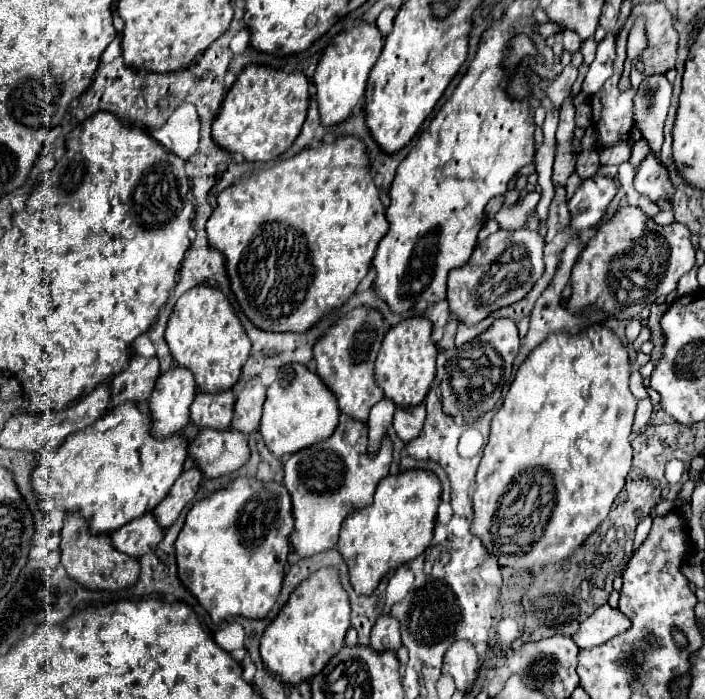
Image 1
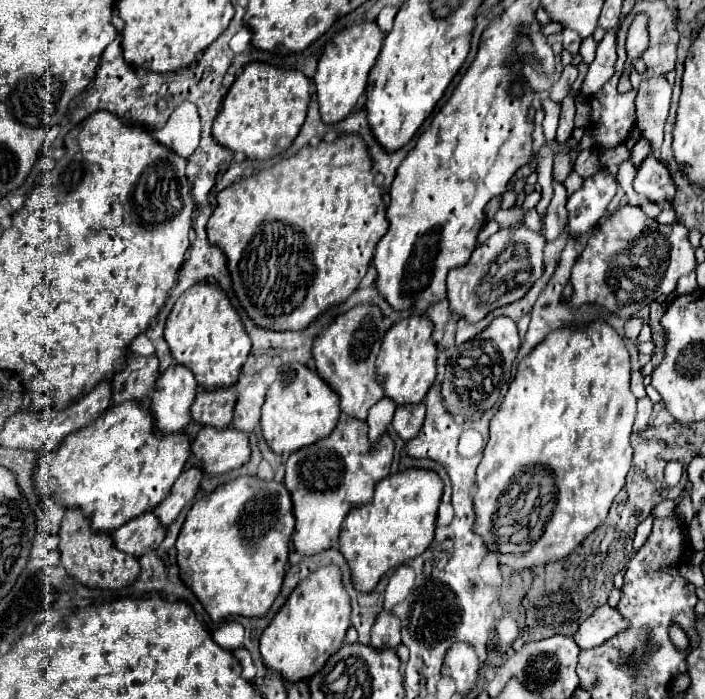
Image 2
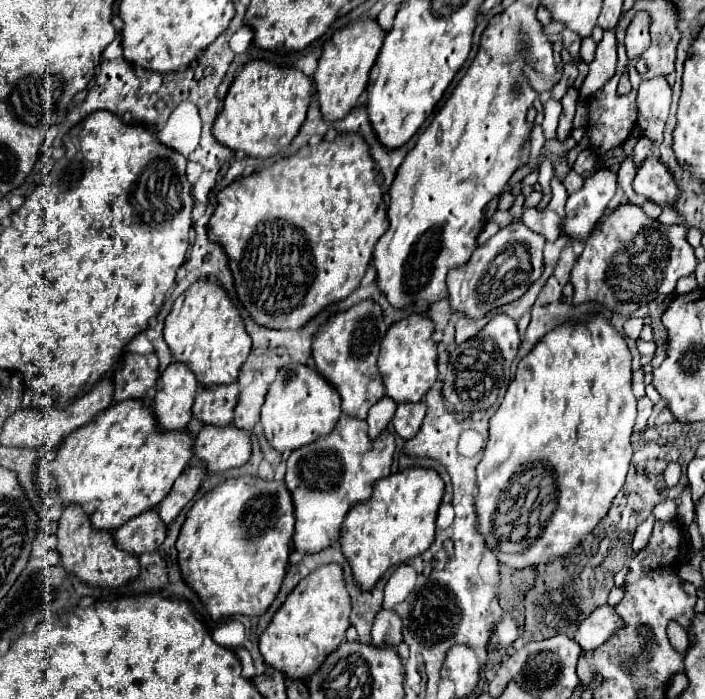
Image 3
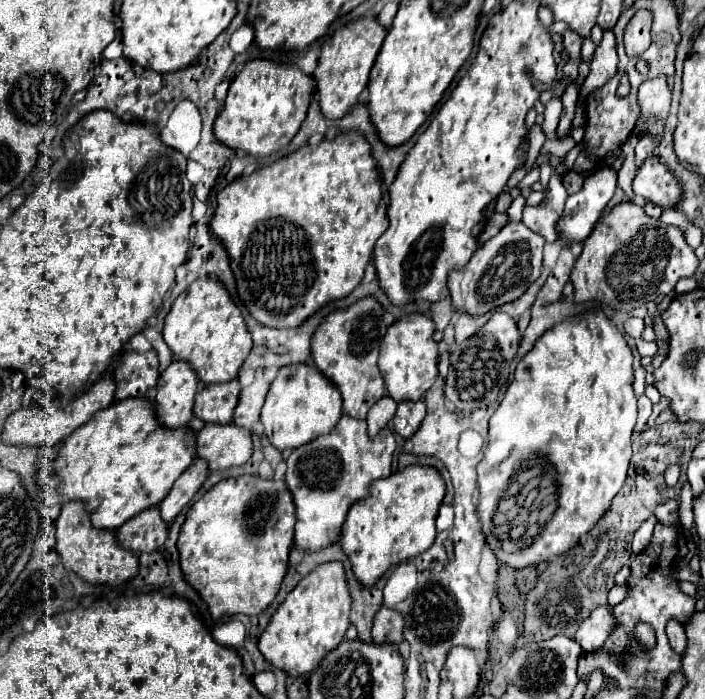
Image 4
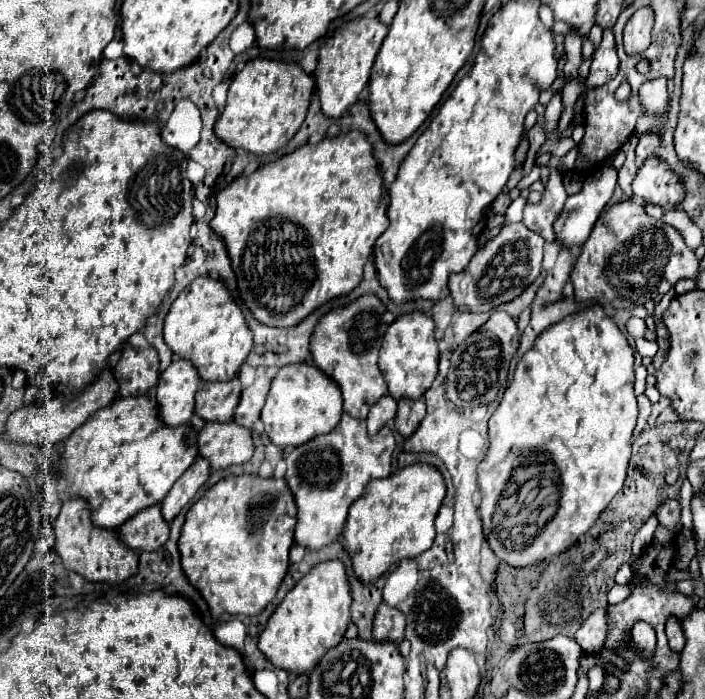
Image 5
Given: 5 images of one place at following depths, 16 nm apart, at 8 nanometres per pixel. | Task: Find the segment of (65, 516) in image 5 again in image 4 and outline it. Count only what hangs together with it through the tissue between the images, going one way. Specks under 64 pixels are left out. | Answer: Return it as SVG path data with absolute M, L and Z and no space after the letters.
M68 500L56 520L56 552L62 558L66 570L76 572L86 582L92 584L122 584L138 574L138 556L120 546L116 532L94 528L90 522L90 512L84 502Z

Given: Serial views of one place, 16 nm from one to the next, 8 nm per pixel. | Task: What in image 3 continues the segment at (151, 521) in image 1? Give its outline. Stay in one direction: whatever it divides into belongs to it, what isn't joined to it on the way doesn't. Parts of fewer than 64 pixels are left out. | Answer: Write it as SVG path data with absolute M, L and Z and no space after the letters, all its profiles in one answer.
M156 508L142 512L114 532L118 546L136 556L144 552L154 552L166 540L166 534L168 526L162 524Z

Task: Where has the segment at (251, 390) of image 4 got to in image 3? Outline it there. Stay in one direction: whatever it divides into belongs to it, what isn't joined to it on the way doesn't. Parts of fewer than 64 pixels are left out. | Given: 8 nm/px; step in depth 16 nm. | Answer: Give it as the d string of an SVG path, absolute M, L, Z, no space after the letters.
M256 372L254 382L240 390L232 424L244 430L252 430L254 424L260 420L260 408L264 404L266 392L268 392L268 384L264 382L262 372Z

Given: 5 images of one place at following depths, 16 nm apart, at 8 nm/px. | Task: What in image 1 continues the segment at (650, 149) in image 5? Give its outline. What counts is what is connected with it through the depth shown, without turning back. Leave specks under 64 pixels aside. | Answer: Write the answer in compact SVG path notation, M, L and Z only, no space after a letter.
M642 138L642 140L638 140L638 142L632 146L632 156L630 156L632 166L634 166L634 168L638 168L638 166L640 166L640 162L642 162L648 154L652 154L652 150L648 148L646 140L644 140L644 138Z

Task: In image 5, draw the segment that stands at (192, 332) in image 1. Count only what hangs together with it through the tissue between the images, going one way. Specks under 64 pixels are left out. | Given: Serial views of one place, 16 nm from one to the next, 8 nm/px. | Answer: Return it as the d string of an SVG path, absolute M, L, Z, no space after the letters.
M210 276L196 278L172 302L170 312L166 314L166 320L164 320L164 340L174 354L178 354L180 358L192 360L194 366L198 368L200 378L210 380L210 382L216 382L216 380L224 382L224 380L234 378L234 374L238 372L238 368L246 360L248 352L252 350L252 332L248 332L248 324L244 320L244 314L242 314L240 306L232 298L230 290L224 288L224 284L220 284L216 278L210 278Z

